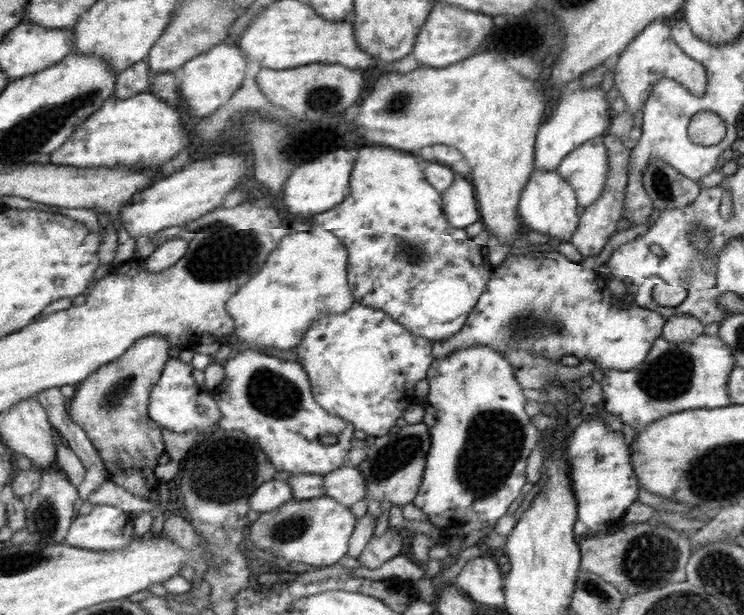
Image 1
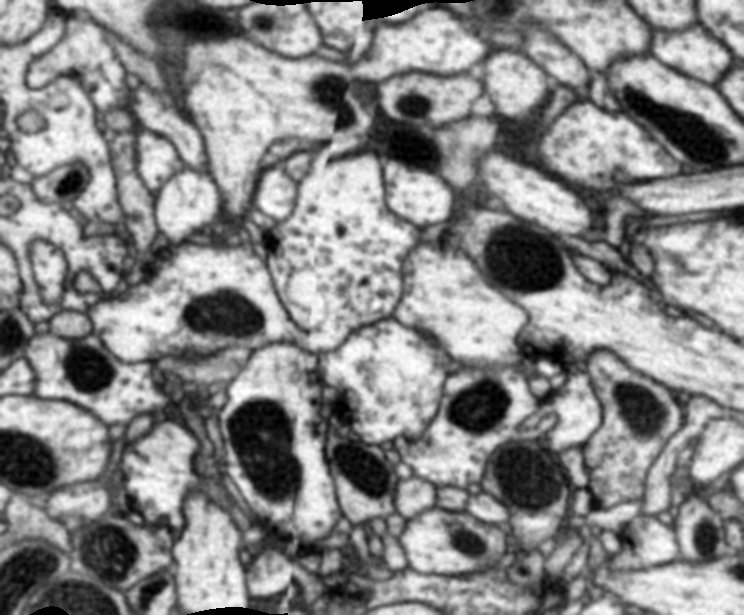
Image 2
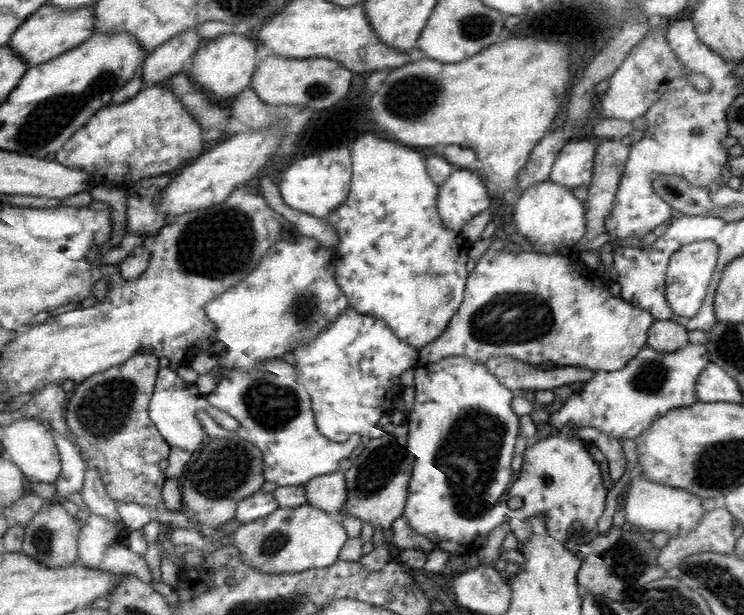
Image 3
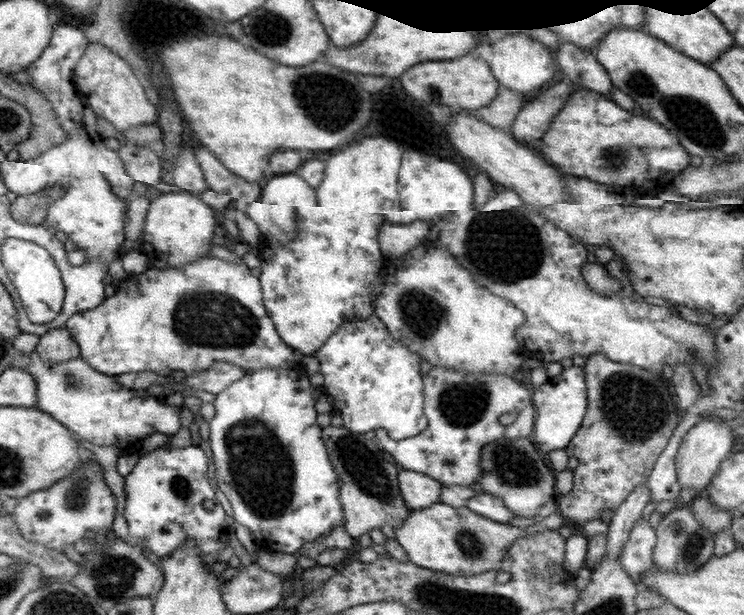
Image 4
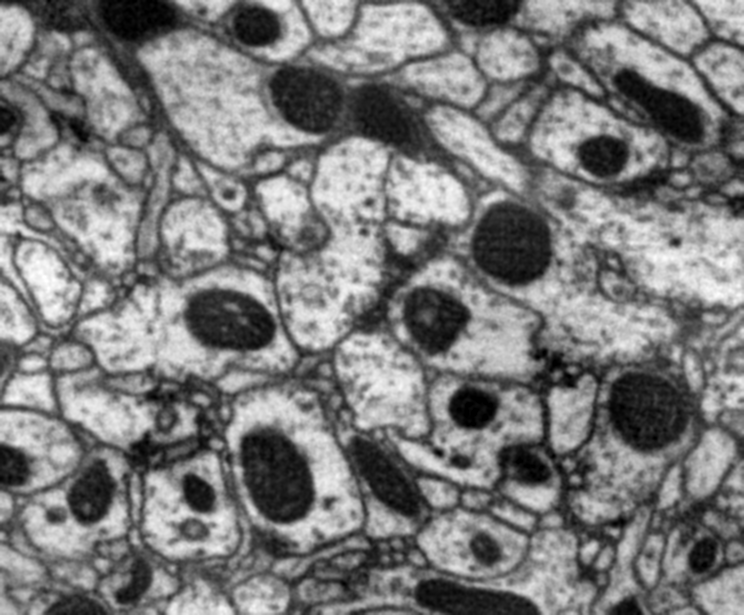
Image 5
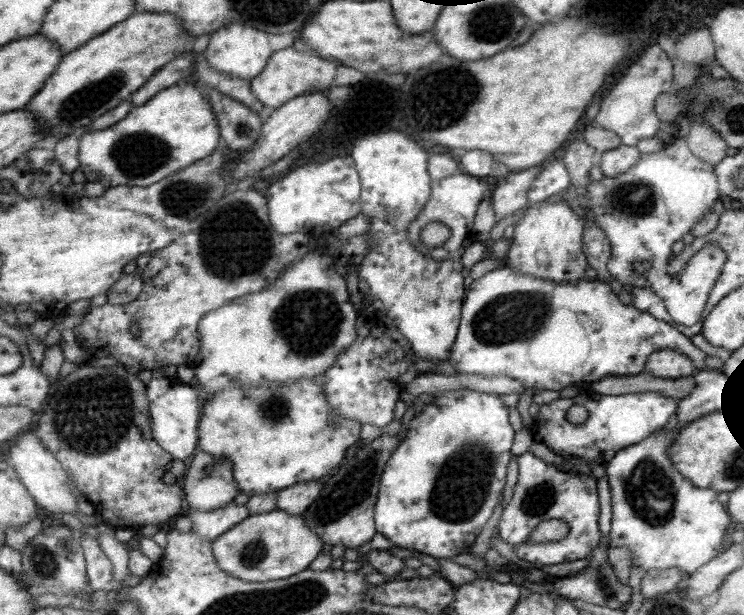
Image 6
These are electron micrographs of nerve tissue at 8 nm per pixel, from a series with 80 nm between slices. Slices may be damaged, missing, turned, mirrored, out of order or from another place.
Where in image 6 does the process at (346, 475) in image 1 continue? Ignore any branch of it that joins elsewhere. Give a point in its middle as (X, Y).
(295, 500)

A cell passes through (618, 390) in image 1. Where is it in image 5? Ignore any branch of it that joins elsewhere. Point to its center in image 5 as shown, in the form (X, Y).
(130, 423)

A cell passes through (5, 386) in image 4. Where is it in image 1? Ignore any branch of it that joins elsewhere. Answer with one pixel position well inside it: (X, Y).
(743, 388)

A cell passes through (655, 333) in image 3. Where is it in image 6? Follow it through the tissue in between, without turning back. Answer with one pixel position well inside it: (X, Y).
(669, 364)

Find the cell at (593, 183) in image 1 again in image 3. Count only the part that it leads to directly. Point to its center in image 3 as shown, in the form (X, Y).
(574, 166)

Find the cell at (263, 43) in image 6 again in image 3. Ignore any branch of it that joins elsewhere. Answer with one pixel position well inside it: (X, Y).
(223, 66)

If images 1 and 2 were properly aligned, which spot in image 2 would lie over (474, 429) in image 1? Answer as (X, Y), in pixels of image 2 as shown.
(279, 420)

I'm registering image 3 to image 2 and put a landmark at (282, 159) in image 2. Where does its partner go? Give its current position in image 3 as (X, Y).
(455, 164)

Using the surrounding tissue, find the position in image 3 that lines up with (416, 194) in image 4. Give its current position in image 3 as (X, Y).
(332, 189)

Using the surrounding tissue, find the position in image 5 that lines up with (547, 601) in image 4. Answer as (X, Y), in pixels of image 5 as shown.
(559, 602)

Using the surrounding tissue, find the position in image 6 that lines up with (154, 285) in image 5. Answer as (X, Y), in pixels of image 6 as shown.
(589, 285)

